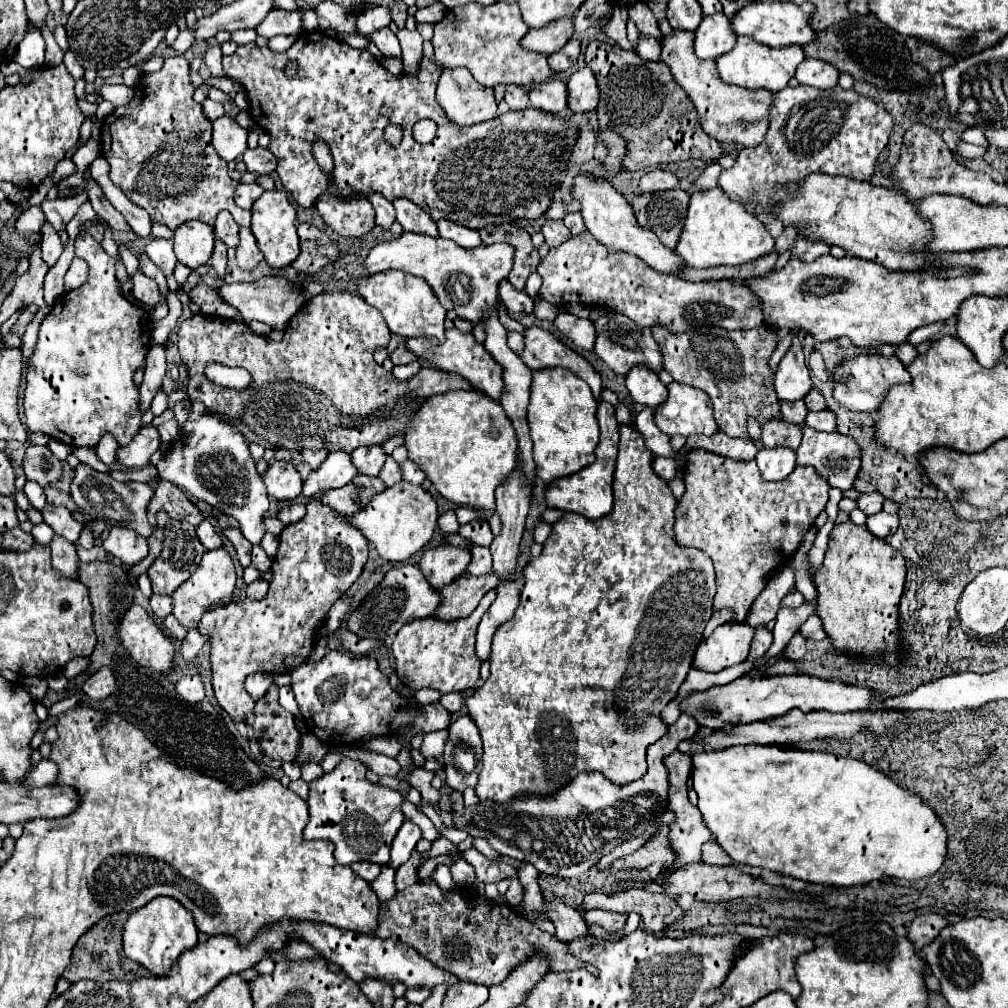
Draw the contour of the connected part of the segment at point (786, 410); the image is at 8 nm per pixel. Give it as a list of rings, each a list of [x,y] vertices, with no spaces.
[[[781,401],[781,419],[793,425],[803,425],[807,407],[803,401]]]

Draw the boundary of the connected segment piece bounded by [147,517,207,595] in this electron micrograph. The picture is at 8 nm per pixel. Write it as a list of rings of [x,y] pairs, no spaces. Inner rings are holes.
[[[171,519],[165,525],[165,541],[163,541],[163,549],[161,555],[153,561],[153,565],[147,569],[149,581],[153,585],[153,593],[161,593],[161,595],[171,595],[181,583],[185,583],[191,573],[199,567],[199,561],[203,557],[207,549],[203,549],[203,545],[199,543],[199,539],[195,537],[195,525],[179,521],[179,519]]]

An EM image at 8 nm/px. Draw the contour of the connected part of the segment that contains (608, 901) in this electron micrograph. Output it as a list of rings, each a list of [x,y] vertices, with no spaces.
[[[629,889],[615,895],[591,893],[583,899],[583,911],[589,909],[607,909],[619,913],[639,913],[647,931],[663,931],[683,917],[683,907],[677,905],[675,899],[667,897],[667,893],[649,893],[645,889]]]

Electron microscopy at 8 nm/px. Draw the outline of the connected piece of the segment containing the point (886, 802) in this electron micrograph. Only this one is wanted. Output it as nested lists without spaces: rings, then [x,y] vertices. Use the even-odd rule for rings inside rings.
[[[729,747],[721,751],[699,751],[693,755],[693,773],[691,773],[693,789],[699,795],[699,811],[705,819],[705,825],[713,833],[715,841],[725,849],[725,853],[739,865],[753,865],[777,871],[781,875],[789,875],[807,883],[819,883],[819,885],[833,885],[833,887],[853,887],[863,885],[867,881],[887,877],[899,877],[899,879],[923,879],[933,875],[947,853],[947,833],[945,827],[939,823],[939,817],[921,803],[919,797],[913,793],[901,789],[895,785],[889,777],[879,773],[877,769],[871,769],[867,763],[851,757],[837,757],[831,753],[821,751],[803,751],[803,749],[789,749],[789,747]]]

